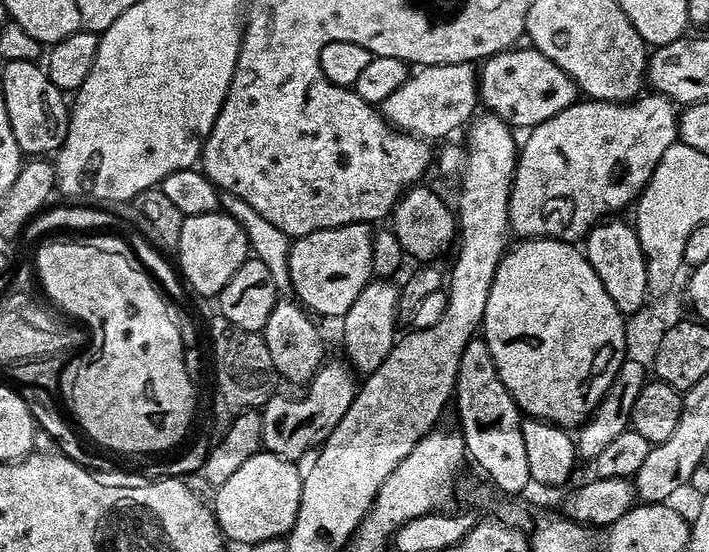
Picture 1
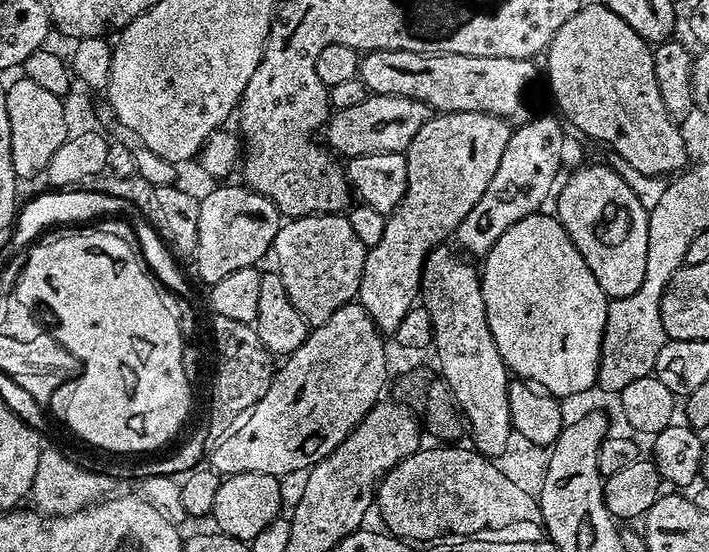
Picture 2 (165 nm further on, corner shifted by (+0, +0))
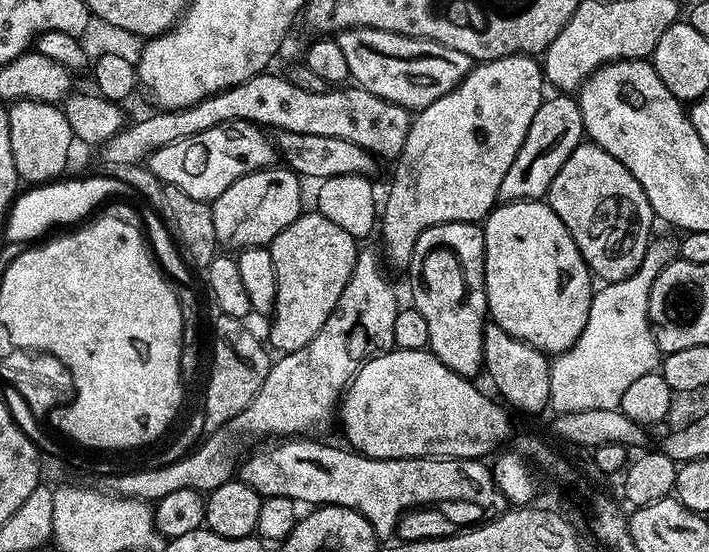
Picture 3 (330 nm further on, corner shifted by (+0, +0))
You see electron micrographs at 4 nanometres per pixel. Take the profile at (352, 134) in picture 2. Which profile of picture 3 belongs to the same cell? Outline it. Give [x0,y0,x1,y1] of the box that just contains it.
[146,120,277,202]

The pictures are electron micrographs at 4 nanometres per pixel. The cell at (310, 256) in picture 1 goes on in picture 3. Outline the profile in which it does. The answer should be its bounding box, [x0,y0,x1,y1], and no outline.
[267,210,358,354]

